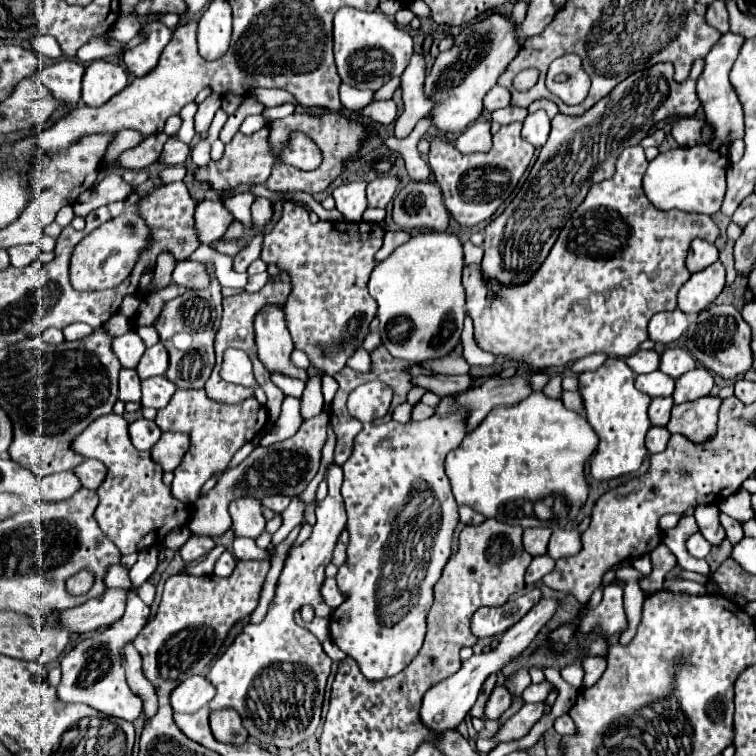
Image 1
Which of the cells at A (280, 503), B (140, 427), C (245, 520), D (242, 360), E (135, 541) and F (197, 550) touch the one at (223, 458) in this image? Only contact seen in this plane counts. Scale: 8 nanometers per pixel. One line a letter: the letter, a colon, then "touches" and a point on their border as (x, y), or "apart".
A: apart
B: touches (158, 426)
C: apart
D: touches (258, 402)
E: touches (176, 498)
F: apart

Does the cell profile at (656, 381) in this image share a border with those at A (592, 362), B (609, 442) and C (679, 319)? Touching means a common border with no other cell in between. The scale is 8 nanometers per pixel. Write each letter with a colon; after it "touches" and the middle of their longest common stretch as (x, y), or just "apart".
A: apart
B: touches (640, 390)
C: apart

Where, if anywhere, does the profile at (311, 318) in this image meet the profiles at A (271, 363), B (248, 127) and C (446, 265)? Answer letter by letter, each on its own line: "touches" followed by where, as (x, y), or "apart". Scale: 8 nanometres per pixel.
A: touches (287, 328)
B: apart
C: touches (369, 291)

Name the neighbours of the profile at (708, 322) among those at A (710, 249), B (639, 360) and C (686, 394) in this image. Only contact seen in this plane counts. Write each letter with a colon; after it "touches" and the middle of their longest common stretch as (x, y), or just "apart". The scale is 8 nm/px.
A: apart
B: apart
C: touches (705, 368)

